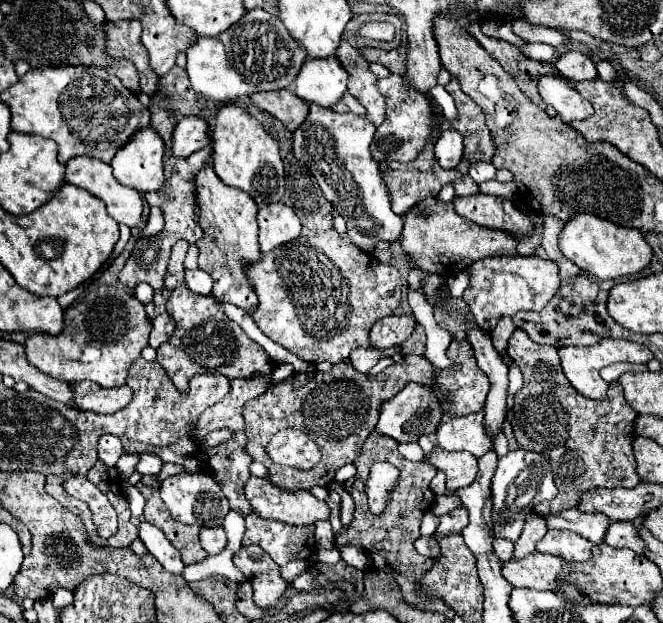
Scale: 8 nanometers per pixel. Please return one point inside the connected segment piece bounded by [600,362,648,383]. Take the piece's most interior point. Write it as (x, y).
(611, 373)

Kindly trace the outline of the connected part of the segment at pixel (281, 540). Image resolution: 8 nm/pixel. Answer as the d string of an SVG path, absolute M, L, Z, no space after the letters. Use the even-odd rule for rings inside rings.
M250 513L246 519L246 533L242 545L260 545L278 565L294 559L308 559L314 553L314 529L262 519Z

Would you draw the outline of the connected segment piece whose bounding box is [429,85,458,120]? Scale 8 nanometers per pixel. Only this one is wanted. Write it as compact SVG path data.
M436 85L429 91L431 97L440 105L444 116L449 120L456 119L458 112L451 95L441 85Z

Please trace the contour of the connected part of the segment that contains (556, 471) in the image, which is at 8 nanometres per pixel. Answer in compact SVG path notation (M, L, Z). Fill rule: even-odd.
M516 329L508 341L506 353L512 361L520 367L524 377L524 387L514 397L514 415L512 415L512 431L516 437L518 447L542 453L550 461L550 469L554 475L554 483L558 487L558 495L552 501L544 501L538 505L540 515L558 513L576 505L580 495L592 487L636 487L640 477L634 469L634 453L632 453L632 439L634 439L634 419L636 411L626 403L622 387L612 383L604 401L592 401L580 397L576 389L566 381L566 375L560 367L558 349L548 345L536 345L522 329Z

